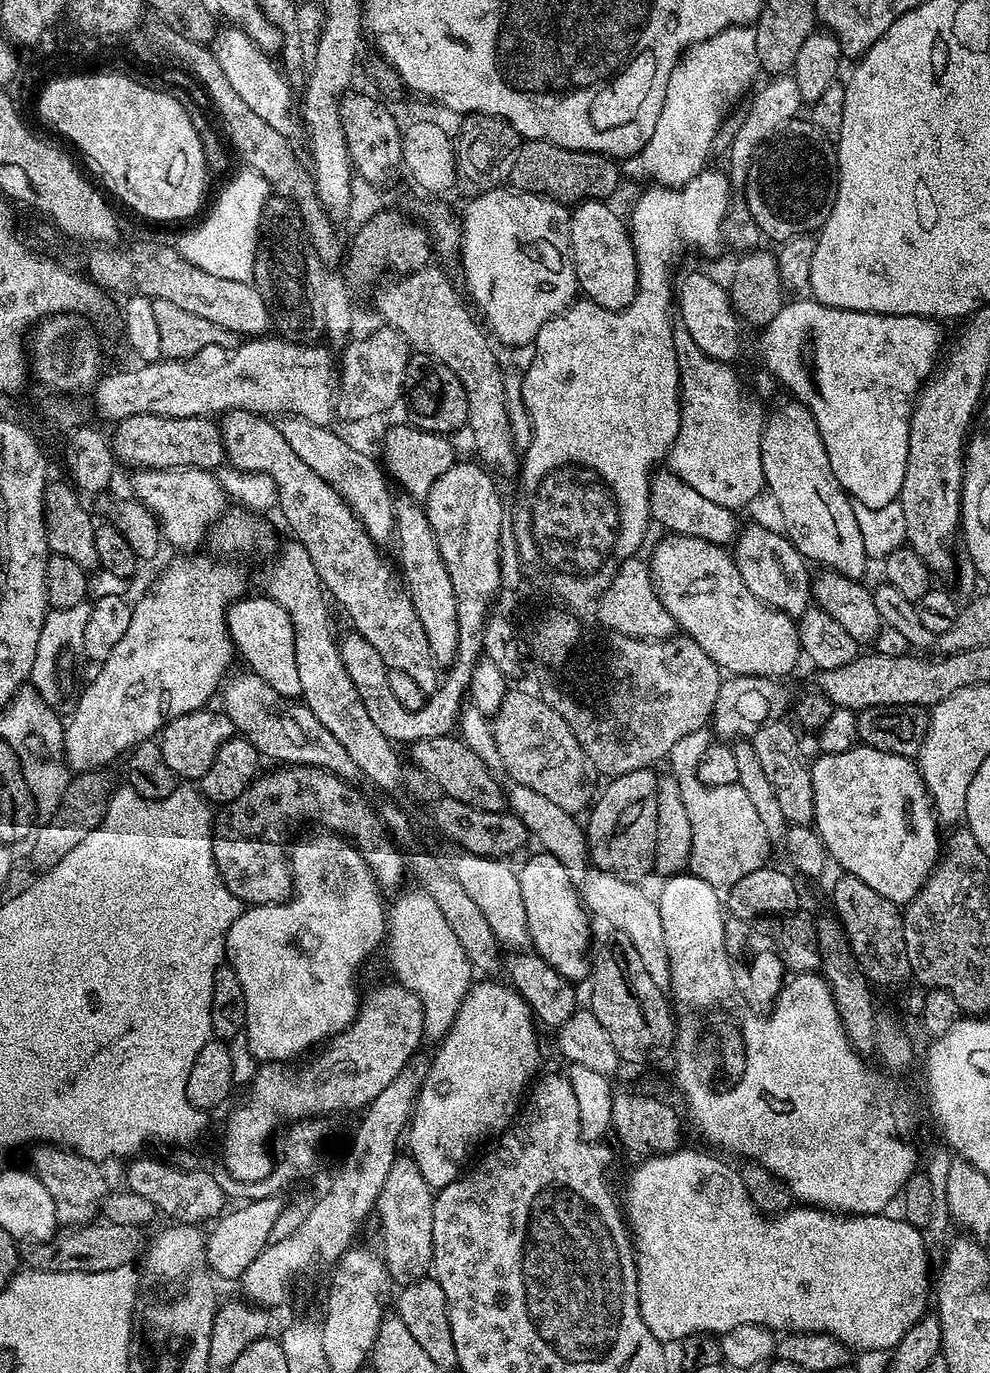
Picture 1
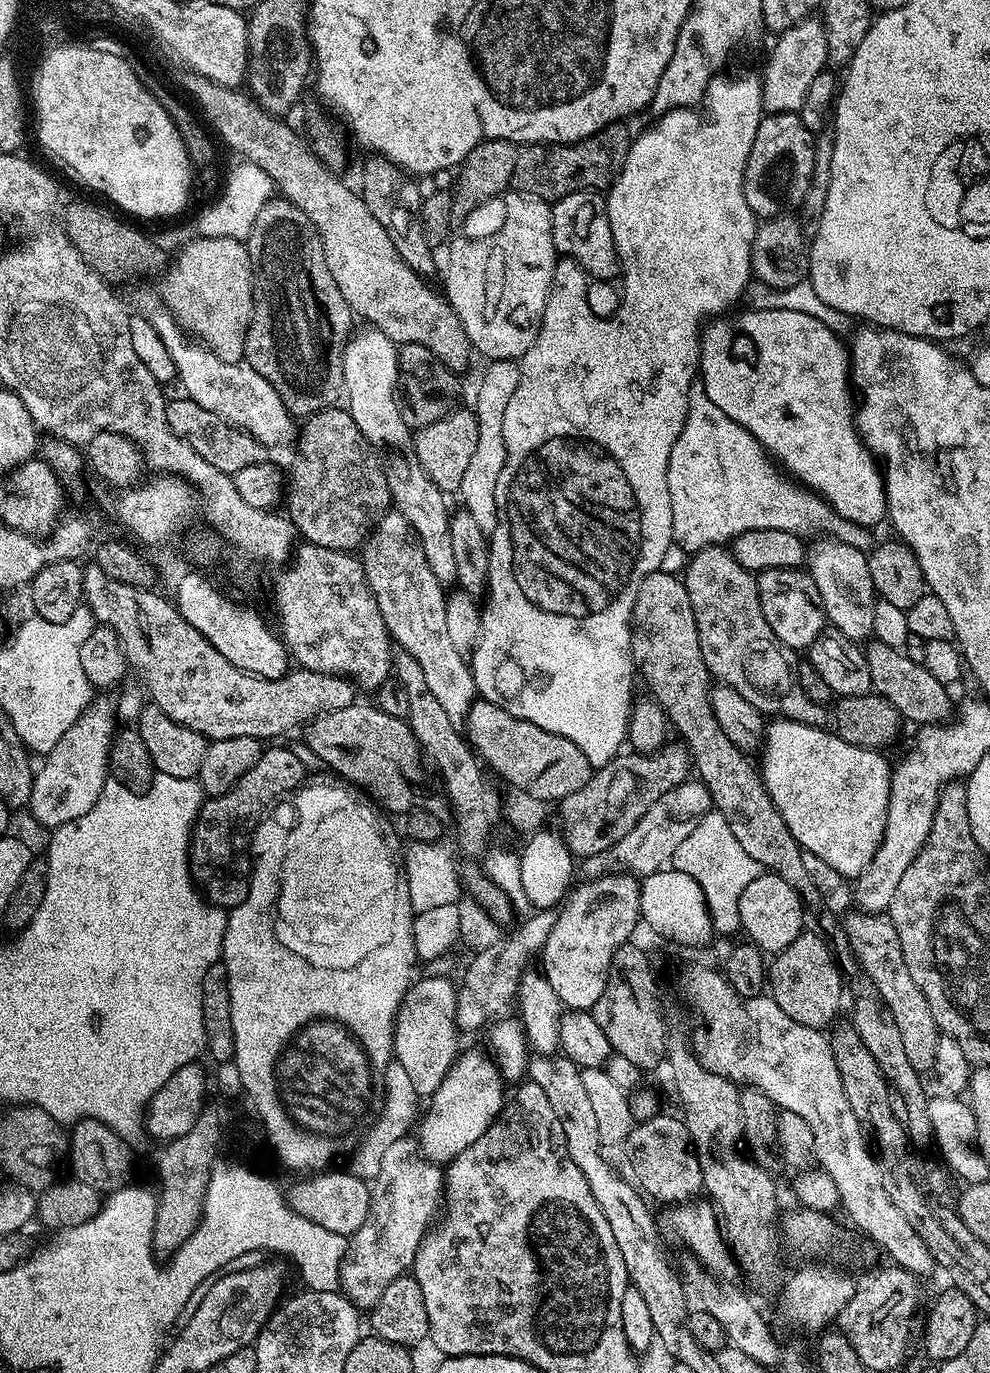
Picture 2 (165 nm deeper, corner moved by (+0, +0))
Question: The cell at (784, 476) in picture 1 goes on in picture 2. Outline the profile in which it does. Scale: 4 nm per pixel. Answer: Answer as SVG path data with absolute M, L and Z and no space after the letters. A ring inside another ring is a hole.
M820 538L813 544L816 545L813 548L811 545L810 551L806 556L806 570L812 575L814 582L818 586L818 594L824 603L824 614L827 623L850 640L857 642L867 641L874 632L874 608L878 599L874 590L874 582L870 578L867 555L863 551L851 548L838 539Z

